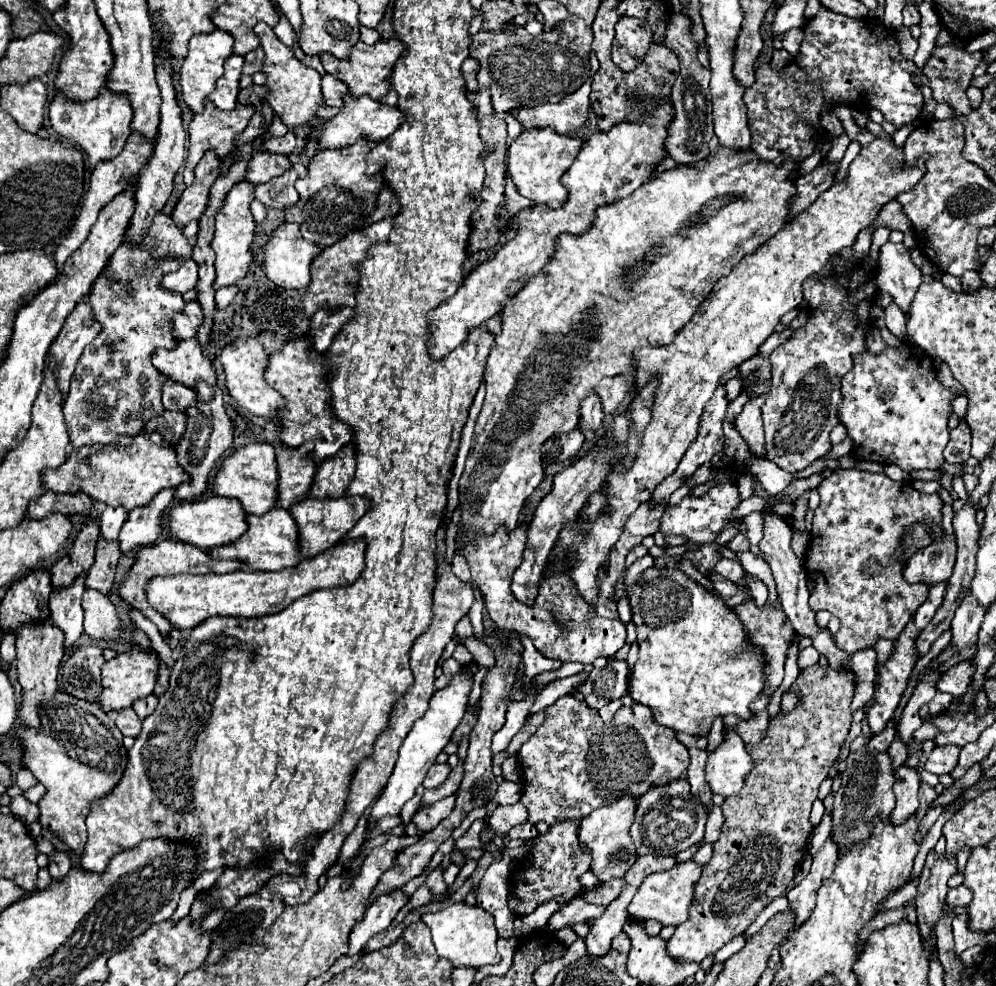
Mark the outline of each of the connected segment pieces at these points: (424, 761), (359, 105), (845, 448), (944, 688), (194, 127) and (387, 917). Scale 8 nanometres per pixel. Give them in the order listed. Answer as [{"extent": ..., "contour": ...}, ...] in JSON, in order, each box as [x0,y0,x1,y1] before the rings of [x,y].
[{"extent":[368,668,476,832],"contour":[[[462,668],[460,674],[456,674],[452,678],[452,682],[438,690],[432,700],[430,700],[430,708],[426,710],[426,714],[416,720],[416,724],[412,726],[410,734],[406,736],[404,744],[400,746],[400,756],[396,760],[396,766],[394,766],[394,772],[386,784],[386,788],[382,790],[382,794],[378,796],[378,800],[374,802],[372,806],[372,814],[368,818],[368,832],[370,828],[374,828],[378,824],[378,820],[382,816],[400,816],[402,812],[402,806],[416,794],[416,788],[422,784],[428,768],[436,762],[436,756],[442,752],[442,748],[450,742],[450,736],[454,732],[454,728],[458,726],[460,718],[464,716],[466,712],[466,706],[468,706],[468,694],[470,694],[470,688],[472,688],[472,676],[474,676],[476,670],[470,670],[470,668]]]},{"extent":[320,96,404,148],"contour":[[[348,96],[344,100],[344,108],[334,118],[330,118],[326,128],[322,130],[320,144],[326,148],[344,148],[344,146],[354,144],[358,138],[368,138],[372,142],[380,142],[380,140],[386,140],[392,132],[396,132],[396,128],[402,122],[404,122],[404,112],[400,112],[400,108],[396,108],[396,106],[376,102],[370,96],[358,96],[358,98]]]},{"extent":[828,438,852,459],"contour":[[[847,438],[840,444],[833,445],[828,455],[834,457],[834,459],[839,459],[840,457],[849,454],[852,451],[852,448],[852,440]]]},{"extent":[936,662,972,698],"contour":[[[960,662],[960,664],[948,668],[948,670],[940,676],[936,688],[938,688],[940,692],[952,694],[954,698],[960,698],[960,696],[966,692],[968,684],[970,684],[970,676],[972,676],[972,662]]]},{"extent":[184,100,254,186],"contour":[[[210,100],[206,102],[206,108],[202,114],[196,114],[188,126],[188,136],[190,136],[190,146],[188,146],[188,158],[186,158],[186,168],[184,168],[184,184],[188,186],[192,180],[194,180],[194,168],[196,164],[200,162],[200,158],[204,156],[204,152],[208,150],[216,150],[216,154],[220,158],[228,156],[228,152],[232,150],[234,146],[234,140],[240,132],[244,132],[244,128],[248,126],[248,120],[252,118],[252,112],[254,108],[252,106],[244,106],[244,104],[238,104],[234,110],[230,112],[224,112],[224,110],[218,110]]]},{"extent":[348,890,408,954],"contour":[[[396,890],[396,892],[390,892],[390,894],[384,894],[384,896],[378,896],[364,912],[364,918],[362,922],[358,922],[354,928],[352,928],[352,934],[350,934],[350,946],[348,946],[348,954],[358,954],[362,952],[362,948],[366,946],[366,942],[370,938],[374,938],[376,934],[380,934],[382,930],[386,930],[390,926],[390,922],[394,920],[394,916],[398,914],[398,910],[408,902],[408,898]]]}]

